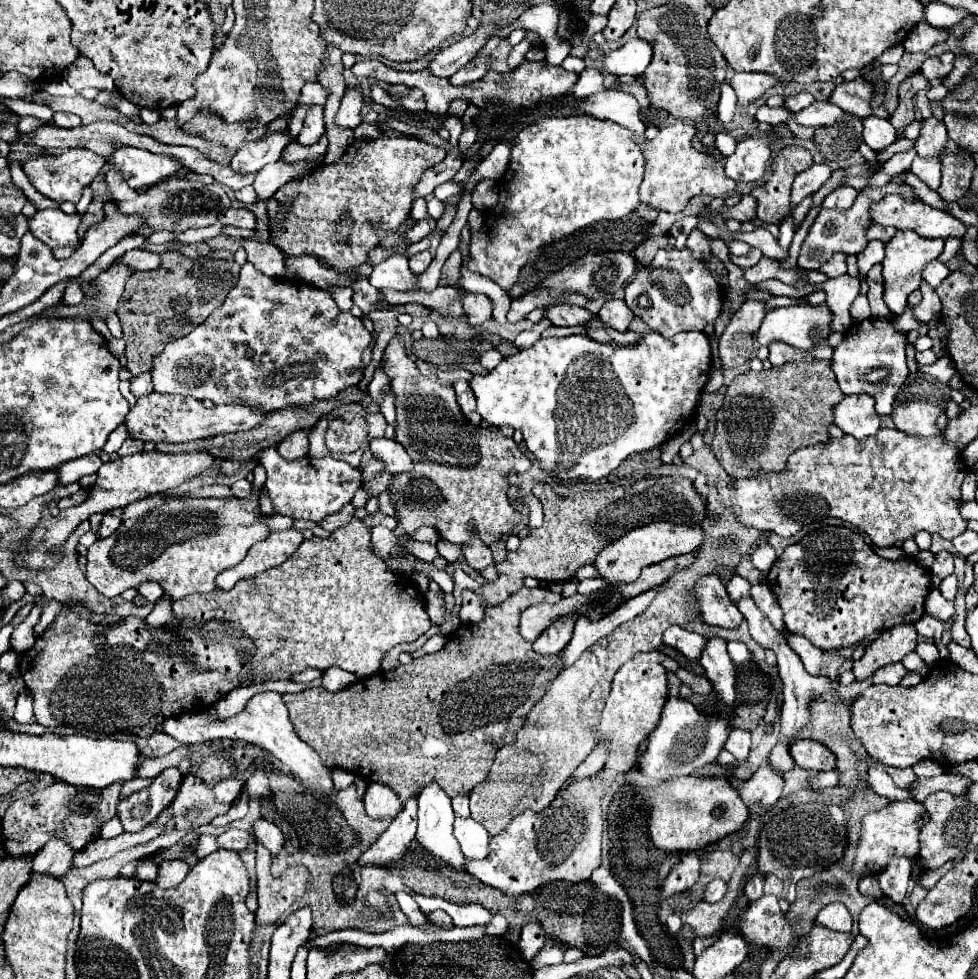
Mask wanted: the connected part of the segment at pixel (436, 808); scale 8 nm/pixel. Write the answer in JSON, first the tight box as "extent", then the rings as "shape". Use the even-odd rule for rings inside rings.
{"extent":[417,784,465,872],"shape":[[[429,784],[423,788],[423,792],[417,798],[419,802],[419,828],[417,828],[417,844],[433,854],[435,858],[441,858],[447,866],[451,866],[457,872],[465,872],[465,856],[459,848],[457,838],[453,836],[453,808],[451,808],[451,798],[437,786],[437,784]]]}

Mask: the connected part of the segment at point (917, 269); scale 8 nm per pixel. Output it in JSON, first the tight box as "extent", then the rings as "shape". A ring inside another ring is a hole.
{"extent":[883,230,943,316],"shape":[[[899,230],[891,242],[887,244],[885,250],[885,260],[883,260],[883,280],[885,280],[885,294],[883,300],[889,306],[891,314],[899,316],[905,312],[907,308],[907,298],[913,290],[919,288],[921,282],[921,272],[925,270],[925,266],[935,260],[941,252],[943,252],[943,240],[941,238],[933,238],[933,240],[925,240],[923,236],[917,236],[911,230]]]}

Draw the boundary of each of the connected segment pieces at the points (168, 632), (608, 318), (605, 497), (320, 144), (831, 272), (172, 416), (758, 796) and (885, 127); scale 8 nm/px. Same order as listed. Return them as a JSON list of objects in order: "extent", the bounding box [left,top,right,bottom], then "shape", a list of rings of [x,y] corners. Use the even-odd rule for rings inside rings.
[{"extent":[21,520,433,738],"shape":[[[351,520],[349,524],[333,530],[329,534],[329,538],[313,536],[309,540],[303,540],[299,550],[291,558],[287,558],[281,566],[269,568],[257,576],[239,580],[231,592],[215,588],[213,592],[193,594],[193,596],[185,598],[185,614],[187,616],[181,618],[181,624],[177,628],[149,628],[145,618],[137,618],[137,616],[129,616],[121,622],[107,624],[107,626],[93,624],[93,622],[81,618],[79,614],[71,612],[69,610],[71,602],[67,602],[63,612],[55,618],[55,622],[43,632],[43,636],[39,636],[35,640],[33,648],[21,656],[21,676],[25,678],[27,690],[31,690],[33,698],[35,698],[35,720],[43,726],[73,726],[73,728],[85,728],[89,732],[101,732],[101,734],[129,734],[131,732],[131,734],[147,738],[147,736],[153,736],[157,730],[161,730],[161,724],[169,716],[193,712],[193,706],[195,706],[195,710],[199,710],[199,704],[203,698],[207,698],[207,708],[209,708],[219,698],[223,698],[231,690],[245,686],[245,684],[249,686],[249,684],[259,684],[259,682],[269,682],[269,680],[291,680],[291,676],[303,672],[305,668],[325,670],[329,666],[339,666],[343,670],[349,670],[357,678],[377,674],[379,662],[387,650],[391,650],[393,646],[403,644],[403,642],[415,642],[433,624],[425,610],[425,598],[417,590],[417,586],[411,582],[405,584],[399,580],[401,578],[393,570],[387,568],[385,560],[375,554],[369,528],[361,520]]]},{"extent":[599,300,635,332],"shape":[[[609,300],[603,304],[599,318],[603,324],[609,324],[611,328],[625,332],[629,328],[629,324],[635,320],[635,314],[627,308],[627,304],[623,300]]]},{"extent":[475,476,705,608],"shape":[[[649,476],[635,480],[627,486],[605,488],[605,490],[579,490],[561,496],[551,484],[535,482],[533,494],[543,504],[543,526],[533,528],[519,544],[515,552],[507,552],[507,558],[495,564],[497,580],[485,580],[485,584],[475,590],[485,608],[501,604],[507,596],[523,586],[527,576],[541,582],[567,582],[575,578],[583,564],[595,564],[601,548],[619,540],[623,534],[637,526],[651,522],[677,522],[677,524],[701,524],[705,518],[705,502],[691,486],[691,480],[683,476]]]},{"extent":[283,134,328,162],"shape":[[[323,134],[317,143],[310,146],[303,146],[303,144],[299,144],[299,142],[293,140],[293,142],[285,148],[283,158],[285,158],[287,162],[301,162],[301,160],[325,156],[325,154],[327,154],[327,149],[328,139],[326,134]]]},{"extent":[819,252,847,278],"shape":[[[843,252],[837,254],[837,256],[831,256],[831,260],[827,260],[827,262],[819,268],[819,272],[827,274],[829,278],[837,278],[837,276],[841,276],[841,274],[847,274],[847,256],[845,256]]]},{"extent":[125,392,267,444],"shape":[[[151,392],[149,396],[137,400],[137,404],[127,414],[125,424],[133,438],[157,444],[157,442],[191,442],[191,440],[201,440],[217,434],[251,430],[257,428],[257,424],[261,424],[265,416],[267,412],[253,412],[253,408],[245,408],[241,404],[233,404],[233,406],[223,404],[223,406],[205,408],[203,402],[191,396]]]},{"extent":[739,760,783,808],"shape":[[[765,760],[759,766],[759,770],[749,780],[743,782],[739,794],[747,806],[759,802],[763,808],[771,808],[781,798],[781,790],[783,790],[783,774],[773,772],[773,768],[769,768],[769,762]]]},{"extent":[863,116,897,152],"shape":[[[867,116],[863,120],[863,140],[869,148],[879,152],[897,140],[897,132],[887,118]]]}]

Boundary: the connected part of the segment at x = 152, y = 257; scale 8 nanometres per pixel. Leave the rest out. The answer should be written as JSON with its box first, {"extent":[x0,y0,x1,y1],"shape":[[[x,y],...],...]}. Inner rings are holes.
{"extent":[123,248,161,272],"shape":[[[137,248],[137,250],[125,252],[123,262],[129,264],[129,266],[133,266],[133,268],[139,270],[139,272],[143,272],[143,270],[155,270],[155,268],[161,266],[161,254]]]}

